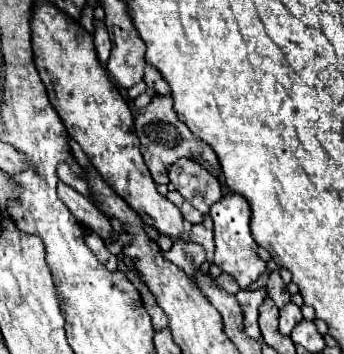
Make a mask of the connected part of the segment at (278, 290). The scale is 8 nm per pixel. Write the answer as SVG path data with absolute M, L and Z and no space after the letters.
M272 272L272 274L270 274L268 284L266 284L266 290L268 290L268 296L276 302L278 308L282 308L286 302L290 302L290 294L288 294L286 284L284 284L284 280L280 278L278 272Z

